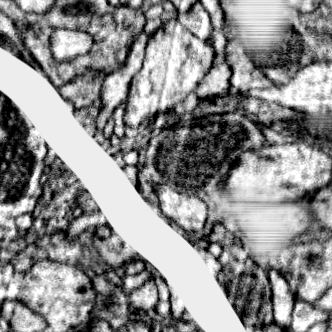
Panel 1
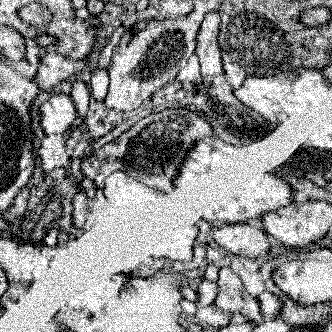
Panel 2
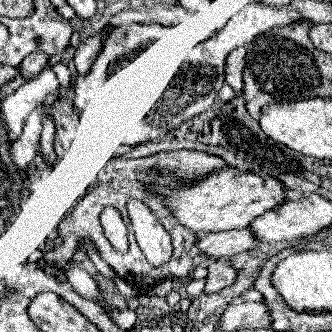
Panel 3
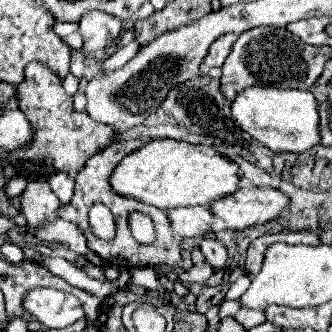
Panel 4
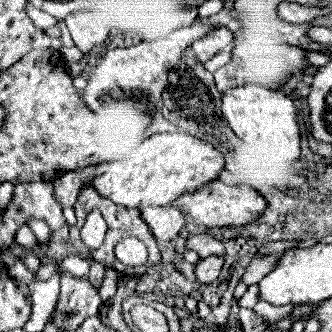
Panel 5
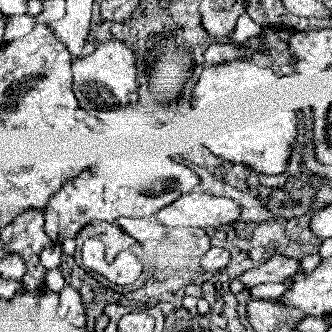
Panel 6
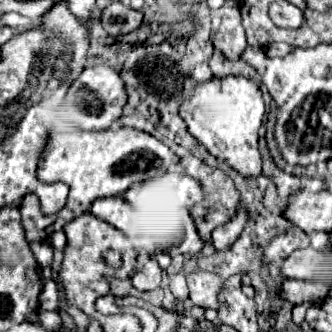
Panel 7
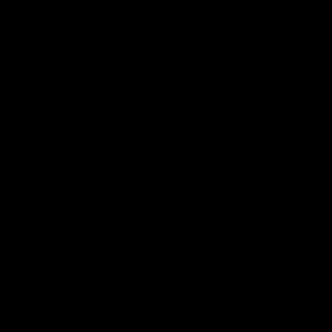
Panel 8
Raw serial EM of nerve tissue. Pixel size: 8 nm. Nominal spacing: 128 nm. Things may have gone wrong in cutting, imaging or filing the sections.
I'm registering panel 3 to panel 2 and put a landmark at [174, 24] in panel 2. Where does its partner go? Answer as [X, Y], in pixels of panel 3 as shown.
[200, 56]

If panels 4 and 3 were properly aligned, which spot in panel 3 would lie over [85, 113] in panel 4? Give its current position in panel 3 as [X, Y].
[63, 95]

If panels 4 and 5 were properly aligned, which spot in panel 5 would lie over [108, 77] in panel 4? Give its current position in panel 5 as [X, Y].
[113, 80]

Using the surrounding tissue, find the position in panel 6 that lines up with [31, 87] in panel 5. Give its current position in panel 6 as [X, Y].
[31, 75]

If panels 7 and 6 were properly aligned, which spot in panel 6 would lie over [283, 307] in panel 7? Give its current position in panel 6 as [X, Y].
[283, 320]

